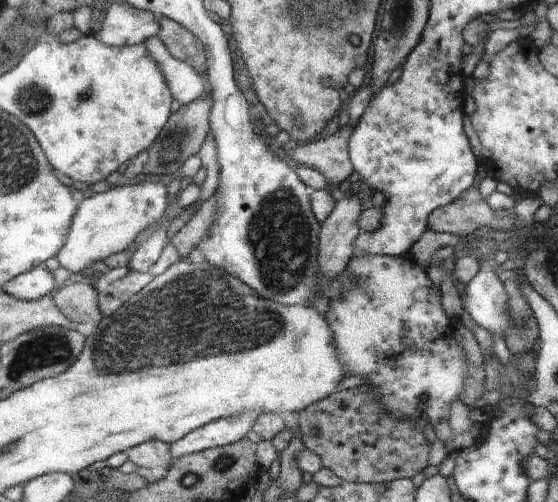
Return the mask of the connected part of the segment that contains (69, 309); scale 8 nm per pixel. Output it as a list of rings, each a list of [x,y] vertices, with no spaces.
[[[67,282],[57,289],[55,299],[58,307],[73,322],[94,323],[101,322],[105,315],[100,307],[100,295],[97,287],[84,282]]]

